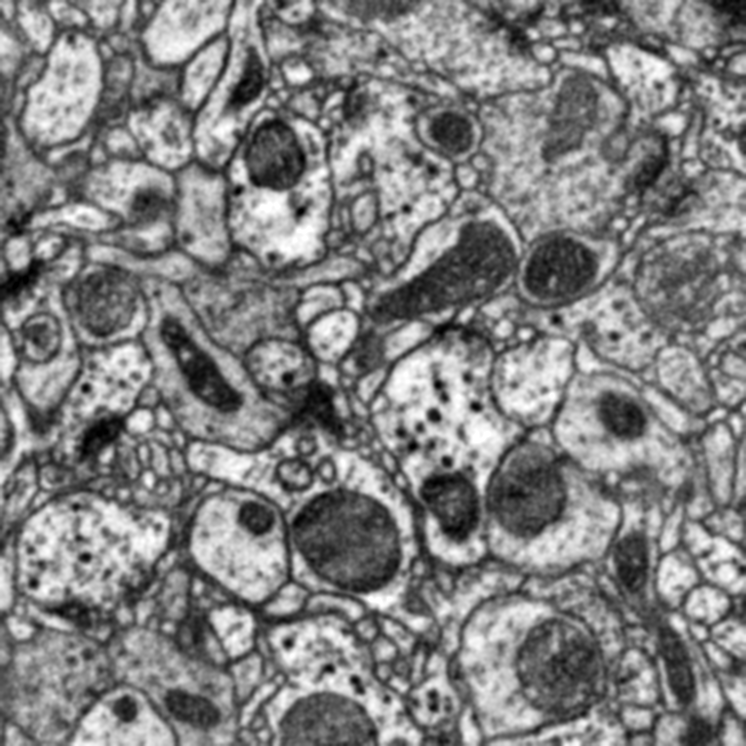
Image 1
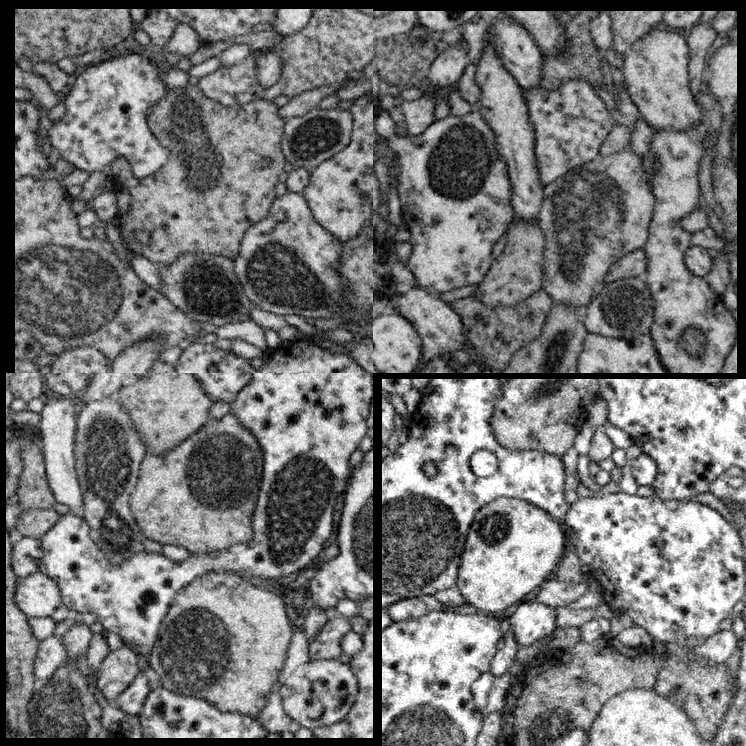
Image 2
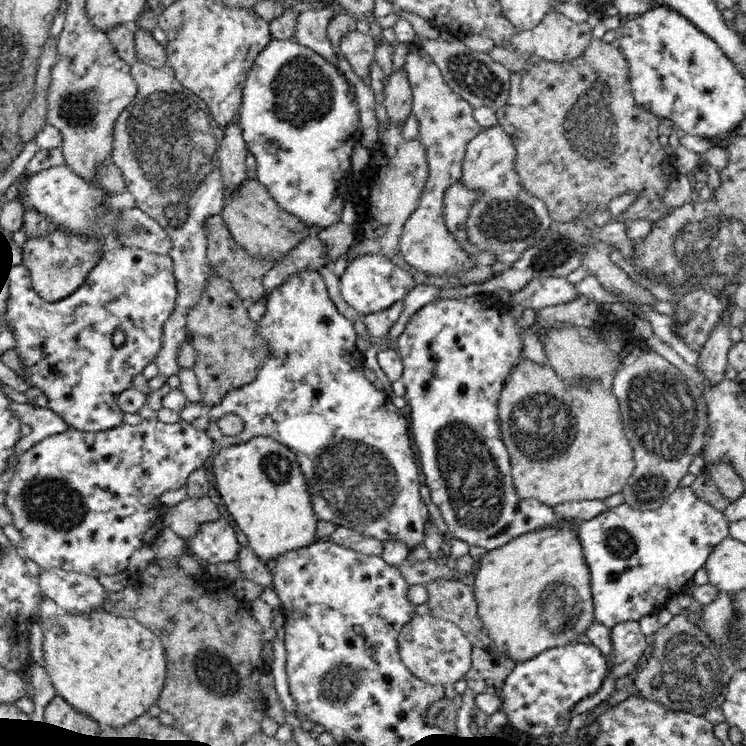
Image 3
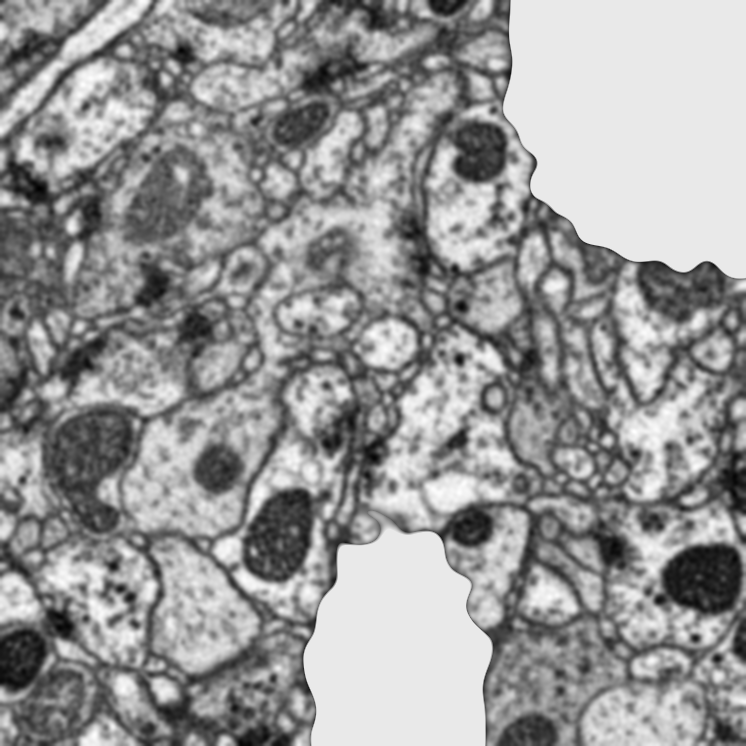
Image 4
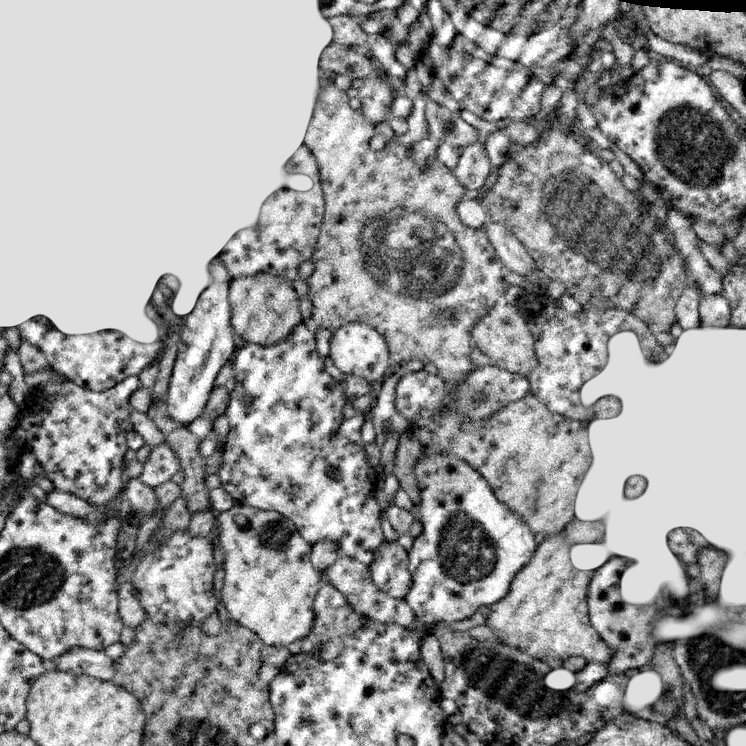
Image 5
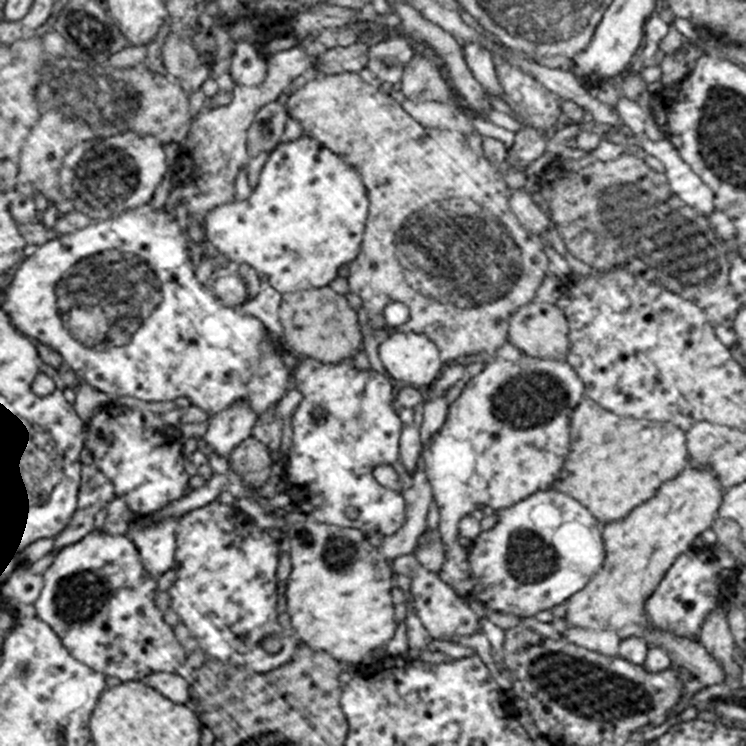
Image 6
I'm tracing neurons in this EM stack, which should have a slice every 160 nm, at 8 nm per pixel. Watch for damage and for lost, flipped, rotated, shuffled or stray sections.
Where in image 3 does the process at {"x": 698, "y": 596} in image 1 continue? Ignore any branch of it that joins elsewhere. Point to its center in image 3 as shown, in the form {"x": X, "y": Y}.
{"x": 732, "y": 566}

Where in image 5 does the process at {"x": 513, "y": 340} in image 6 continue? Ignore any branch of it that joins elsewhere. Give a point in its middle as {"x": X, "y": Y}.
{"x": 504, "y": 335}

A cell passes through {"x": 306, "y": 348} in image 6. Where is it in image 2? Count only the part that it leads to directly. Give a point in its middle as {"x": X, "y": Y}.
{"x": 517, "y": 272}

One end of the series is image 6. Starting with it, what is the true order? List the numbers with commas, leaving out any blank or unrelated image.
6, 5, 4, 3, 2, 1

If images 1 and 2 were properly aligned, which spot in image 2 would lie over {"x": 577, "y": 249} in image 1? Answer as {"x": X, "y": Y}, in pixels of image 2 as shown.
{"x": 182, "y": 258}

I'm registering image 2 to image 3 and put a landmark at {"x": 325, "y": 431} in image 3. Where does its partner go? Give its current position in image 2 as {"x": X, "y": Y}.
{"x": 440, "y": 493}

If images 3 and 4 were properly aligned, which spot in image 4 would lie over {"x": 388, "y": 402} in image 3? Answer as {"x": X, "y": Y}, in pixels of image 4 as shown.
{"x": 370, "y": 455}

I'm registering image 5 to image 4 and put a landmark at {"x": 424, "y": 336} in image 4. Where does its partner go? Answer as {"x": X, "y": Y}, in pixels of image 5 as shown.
{"x": 320, "y": 337}

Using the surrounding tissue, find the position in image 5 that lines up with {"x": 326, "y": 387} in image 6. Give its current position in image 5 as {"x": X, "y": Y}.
{"x": 272, "y": 377}

